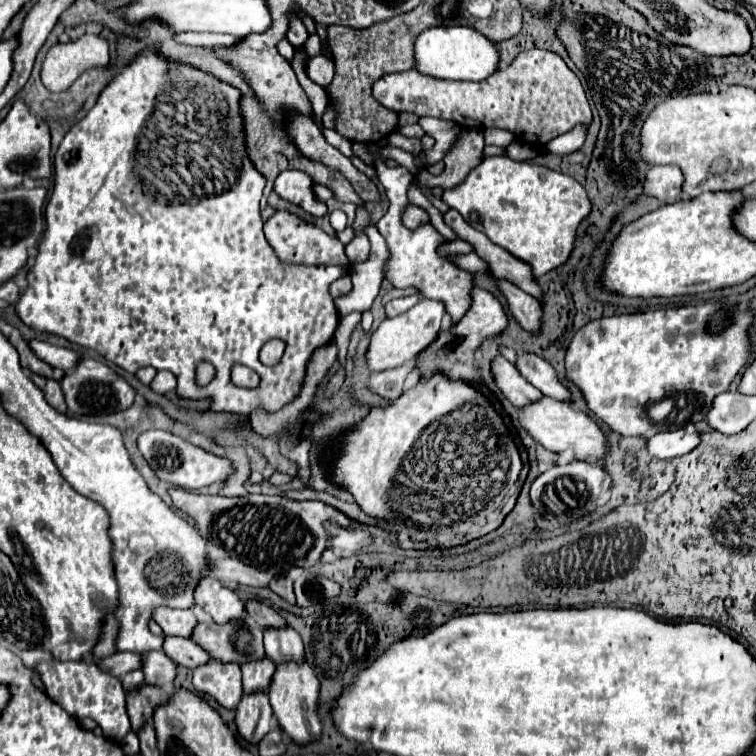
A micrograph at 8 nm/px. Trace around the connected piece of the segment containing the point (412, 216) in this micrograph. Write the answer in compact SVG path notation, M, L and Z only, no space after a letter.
M412 205L404 211L404 225L408 225L408 227L418 227L420 223L426 223L426 221L428 221L428 213L416 205Z

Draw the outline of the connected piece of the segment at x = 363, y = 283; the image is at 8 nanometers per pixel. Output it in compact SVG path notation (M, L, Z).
M375 225L369 226L365 232L371 245L370 257L368 257L368 261L352 265L354 289L352 289L352 293L336 299L336 309L342 317L352 311L362 313L362 311L370 309L382 287L382 281L384 281L386 261L390 257L386 239L382 237Z

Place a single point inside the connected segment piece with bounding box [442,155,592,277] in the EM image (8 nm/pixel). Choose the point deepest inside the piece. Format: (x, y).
(533, 212)

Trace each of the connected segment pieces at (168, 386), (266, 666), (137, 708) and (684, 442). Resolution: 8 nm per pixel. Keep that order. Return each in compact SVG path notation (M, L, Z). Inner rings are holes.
M158 371L150 385L152 391L174 391L176 389L176 377L170 371Z
M268 657L260 663L244 663L242 665L242 681L244 681L244 693L260 693L266 691L272 683L272 675L276 671L274 663L268 663Z
M142 685L138 691L126 695L126 709L130 715L132 731L138 733L148 719L152 719L154 711L168 701L168 691L152 685Z
M684 429L678 431L666 431L666 433L656 433L654 437L648 439L648 451L652 455L658 455L660 459L674 459L682 457L684 453L690 453L696 449L700 443L700 433L686 433Z

